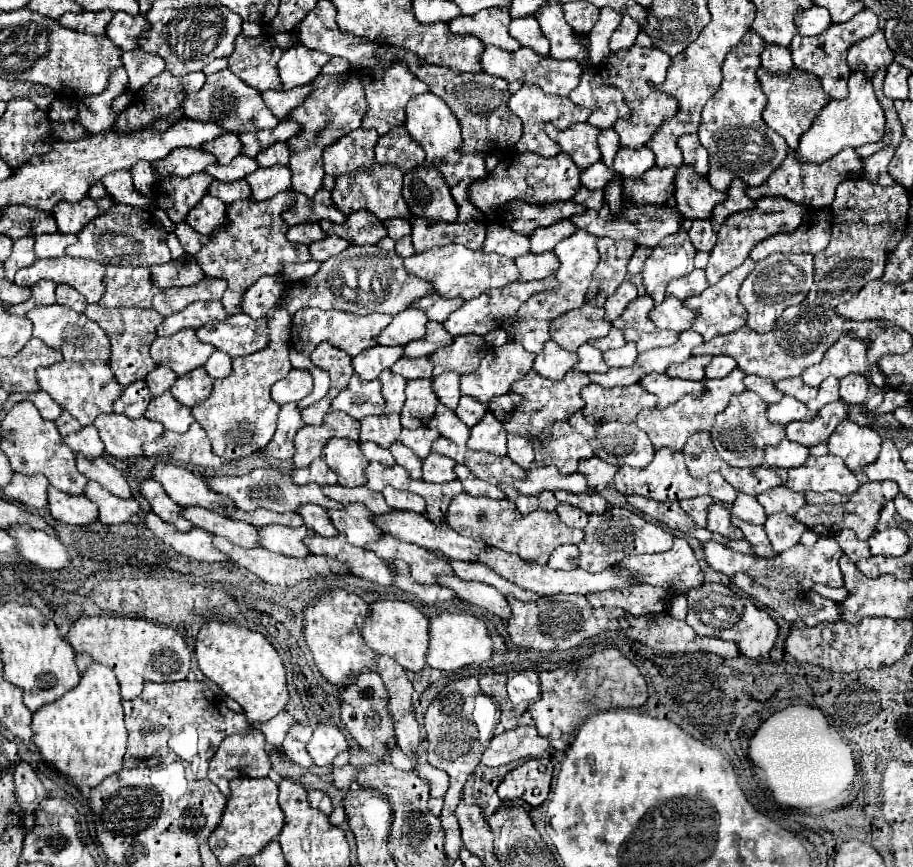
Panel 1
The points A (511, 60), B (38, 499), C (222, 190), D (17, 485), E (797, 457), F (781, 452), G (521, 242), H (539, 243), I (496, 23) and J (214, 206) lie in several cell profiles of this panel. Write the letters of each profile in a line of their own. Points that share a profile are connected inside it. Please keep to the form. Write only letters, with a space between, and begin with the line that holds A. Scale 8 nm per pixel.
A
B D
C
E F
G
H
I
J

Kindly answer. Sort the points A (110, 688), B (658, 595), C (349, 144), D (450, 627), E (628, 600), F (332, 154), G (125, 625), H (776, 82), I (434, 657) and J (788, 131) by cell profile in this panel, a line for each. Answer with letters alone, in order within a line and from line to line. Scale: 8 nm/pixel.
A
B E
C F
D I
G
H J

